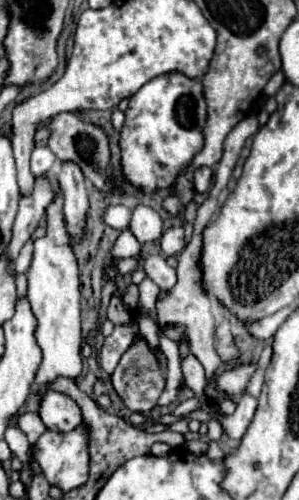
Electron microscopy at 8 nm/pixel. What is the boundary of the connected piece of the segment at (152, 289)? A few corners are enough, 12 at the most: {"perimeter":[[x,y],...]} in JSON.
{"perimeter":[[149,278],[139,284],[141,306],[155,318],[159,288]]}

